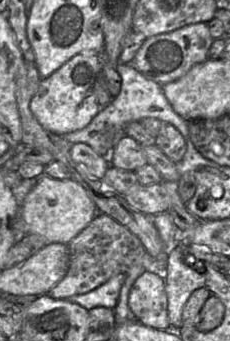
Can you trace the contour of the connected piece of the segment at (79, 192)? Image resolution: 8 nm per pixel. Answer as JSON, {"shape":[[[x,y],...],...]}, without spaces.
{"shape":[[[43,174],[22,204],[22,217],[29,233],[41,235],[47,243],[69,244],[97,215],[97,208],[82,185],[73,179],[55,179]]]}

